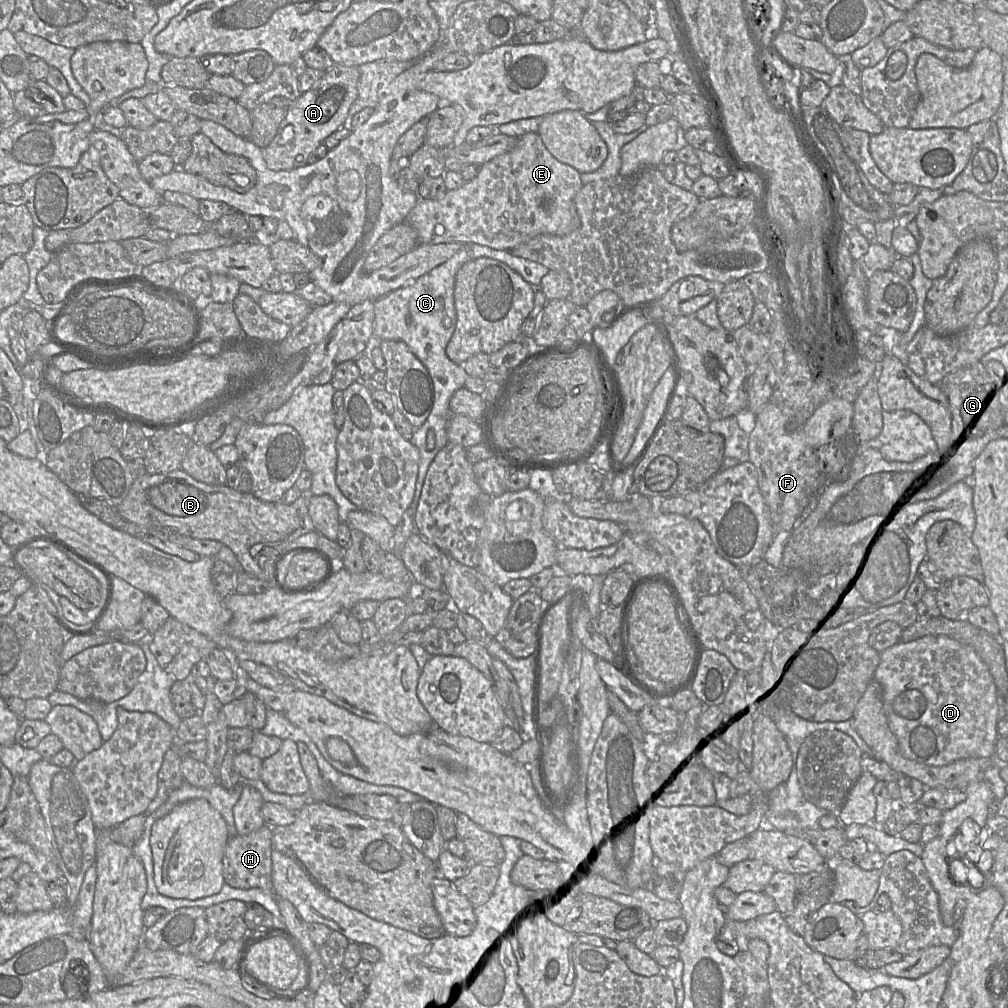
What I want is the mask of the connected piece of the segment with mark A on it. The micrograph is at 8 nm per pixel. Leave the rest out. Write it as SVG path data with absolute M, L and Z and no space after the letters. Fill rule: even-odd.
M335 64L317 84L293 101L274 139L262 148L263 158L270 170L292 170L308 164L308 158L314 150L333 132L343 127L358 95L359 76L358 67Z

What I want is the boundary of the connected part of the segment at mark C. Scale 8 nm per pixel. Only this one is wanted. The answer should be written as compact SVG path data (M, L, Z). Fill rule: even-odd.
M467 244L446 262L435 267L415 281L375 301L373 335L380 341L400 340L405 342L413 354L426 367L434 385L434 401L431 412L423 425L418 429L414 429L414 433L410 439L410 442L420 453L416 489L410 505L415 532L415 513L428 468L437 453L449 442L447 425L452 416L449 409L450 399L457 390L465 387L465 381L469 376L463 365L454 363L446 354L446 347L457 323L457 313L454 303L455 277L457 271L464 263L480 257L491 258L505 263L511 269L518 272L533 287L540 287L542 278L549 272L549 269L544 265L514 256L509 251L496 250L479 244ZM430 429L433 429L435 432L435 446L431 450L427 449L426 446L427 433Z

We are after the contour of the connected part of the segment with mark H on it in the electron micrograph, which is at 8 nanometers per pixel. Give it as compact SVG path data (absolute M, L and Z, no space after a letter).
M268 824L248 835L230 837L222 860L225 883L234 888L260 888L265 893L274 894L271 854L272 827Z

